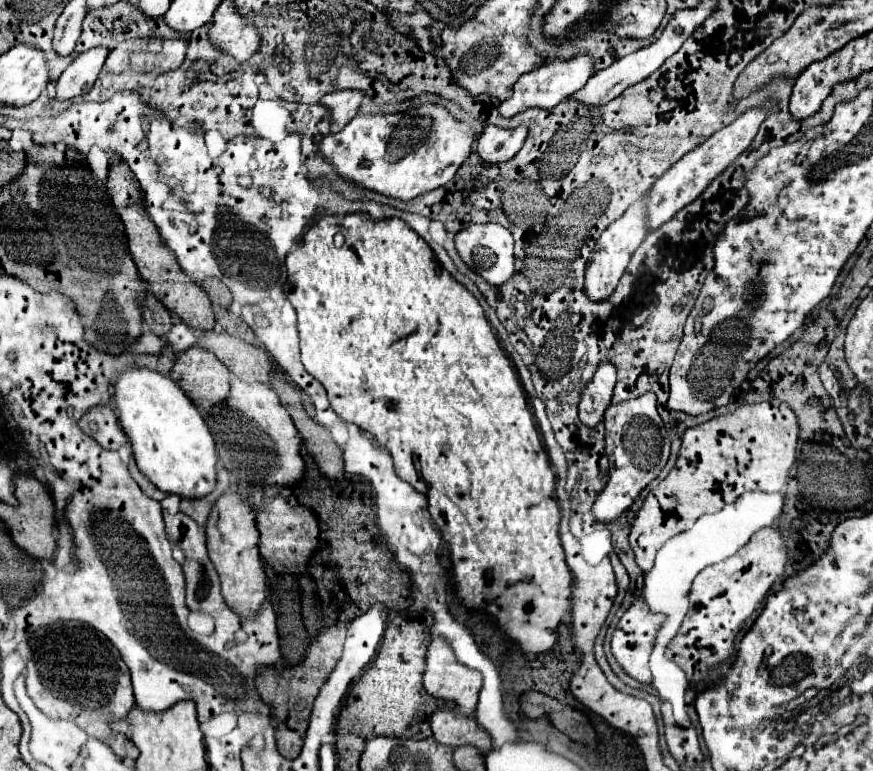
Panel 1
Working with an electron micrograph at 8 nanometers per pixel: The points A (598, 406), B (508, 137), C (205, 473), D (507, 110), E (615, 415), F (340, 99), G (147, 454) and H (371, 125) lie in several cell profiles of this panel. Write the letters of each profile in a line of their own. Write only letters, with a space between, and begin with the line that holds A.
A
B
C G
D
E
F
H

